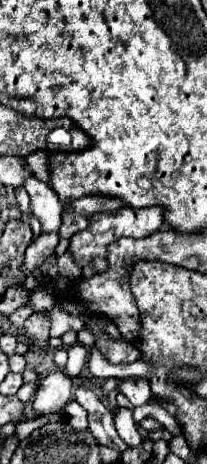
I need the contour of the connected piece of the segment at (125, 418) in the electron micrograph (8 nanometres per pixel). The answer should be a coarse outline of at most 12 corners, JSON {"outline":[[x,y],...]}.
{"outline":[[120,408],[114,416],[120,438],[138,446],[142,436],[136,430],[132,410]]}

